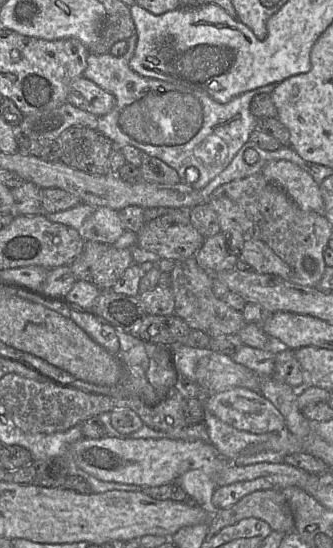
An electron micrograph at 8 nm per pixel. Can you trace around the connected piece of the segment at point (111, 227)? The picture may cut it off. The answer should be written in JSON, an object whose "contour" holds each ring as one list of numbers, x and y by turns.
{"contour":[[95,207,95,211,83,223,80,232,85,240,112,244,123,234,125,228,119,212,109,207]]}

